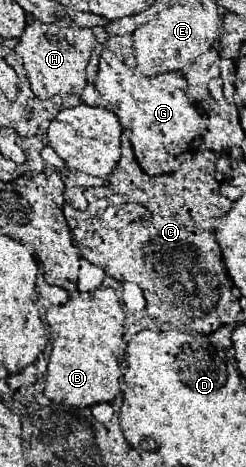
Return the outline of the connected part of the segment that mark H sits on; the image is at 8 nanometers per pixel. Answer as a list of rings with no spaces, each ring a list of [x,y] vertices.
[[[30,20],[24,34],[20,36],[20,42],[16,46],[16,54],[22,58],[30,88],[36,98],[50,98],[50,96],[80,96],[84,84],[86,84],[86,66],[90,62],[92,50],[96,42],[88,28],[74,28],[68,26],[64,30],[54,26],[44,26],[38,20]]]

